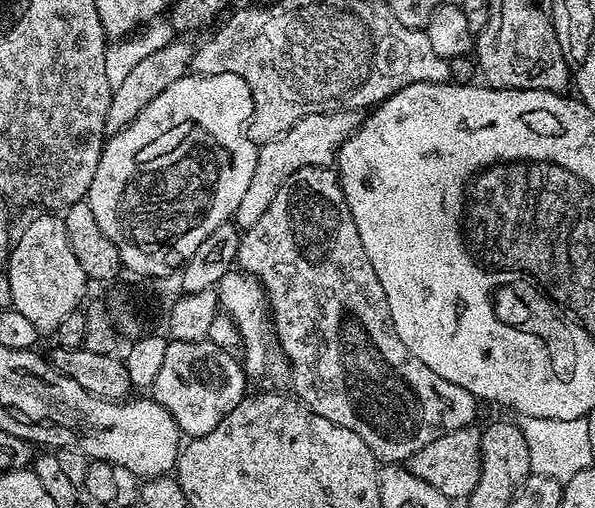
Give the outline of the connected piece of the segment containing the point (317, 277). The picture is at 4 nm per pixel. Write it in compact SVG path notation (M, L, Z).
M306 166L273 196L265 216L257 224L246 227L239 239L237 266L244 274L252 274L263 285L267 295L269 326L291 365L294 397L304 402L317 416L357 432L383 464L403 464L425 444L433 444L437 436L457 432L476 420L477 400L465 388L449 384L437 376L433 368L425 368L397 336L385 300L385 288L369 264L365 244L357 236L357 224L349 212L349 204L339 183L338 173L325 166Z

